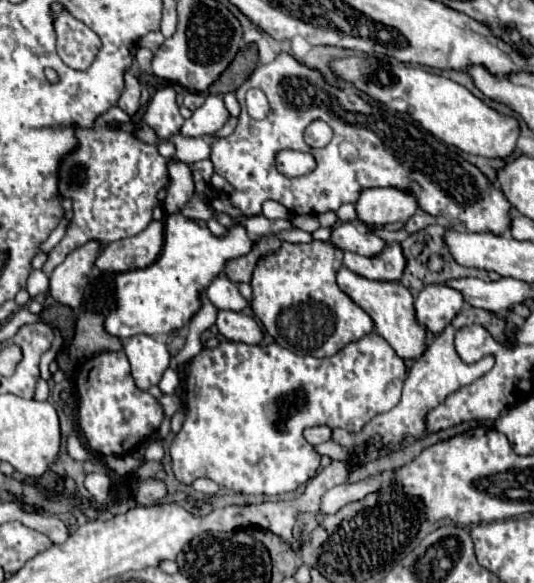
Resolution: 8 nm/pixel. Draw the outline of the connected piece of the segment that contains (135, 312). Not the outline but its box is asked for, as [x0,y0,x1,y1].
[104,216,254,340]

